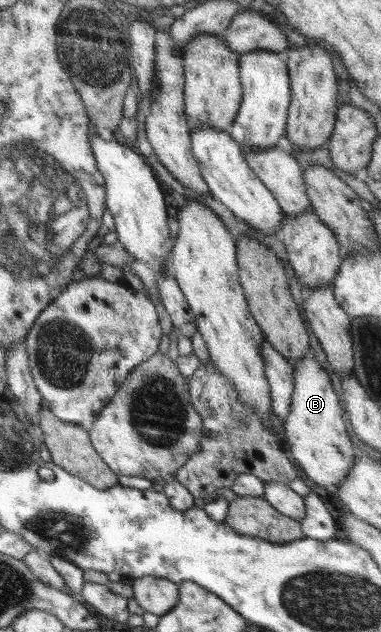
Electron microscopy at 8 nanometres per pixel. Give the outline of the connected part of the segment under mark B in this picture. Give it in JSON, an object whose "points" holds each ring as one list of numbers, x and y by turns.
{"points":[[312,353,294,364,294,369,294,391,284,423,290,453,316,485,336,491,336,487,345,480,345,475,349,475,355,458,347,432,346,413,340,406,330,377]]}

